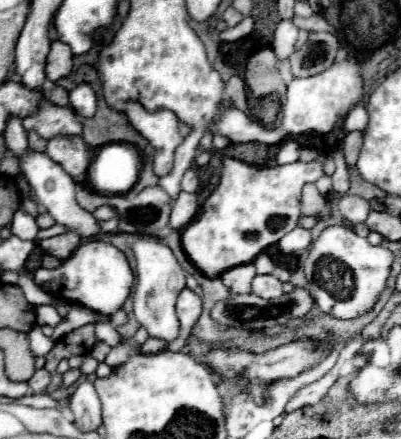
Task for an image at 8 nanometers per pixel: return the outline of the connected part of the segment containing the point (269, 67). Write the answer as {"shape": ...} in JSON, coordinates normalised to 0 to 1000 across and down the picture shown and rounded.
{"shape":[[[676,109],[641,114],[611,150],[611,187],[636,223],[656,223],[666,214],[696,214],[711,223],[711,191],[691,164],[691,137]]]}

